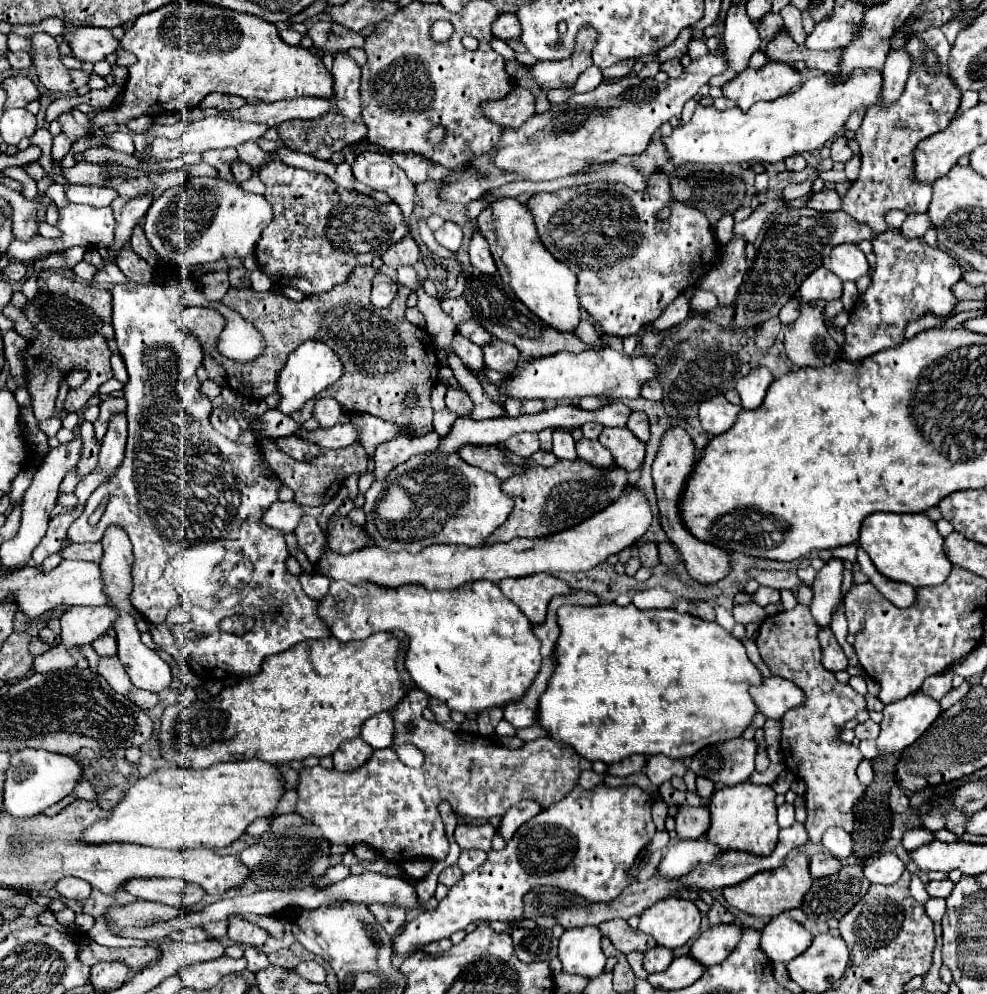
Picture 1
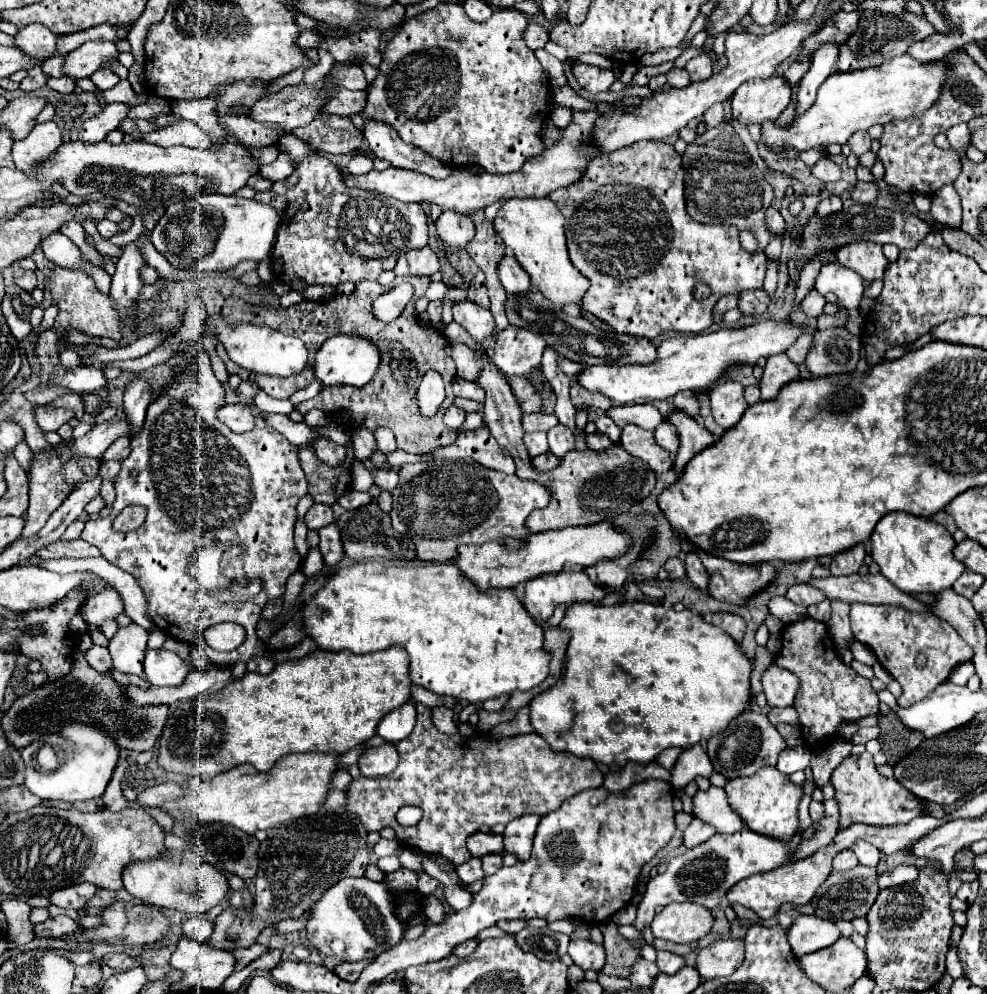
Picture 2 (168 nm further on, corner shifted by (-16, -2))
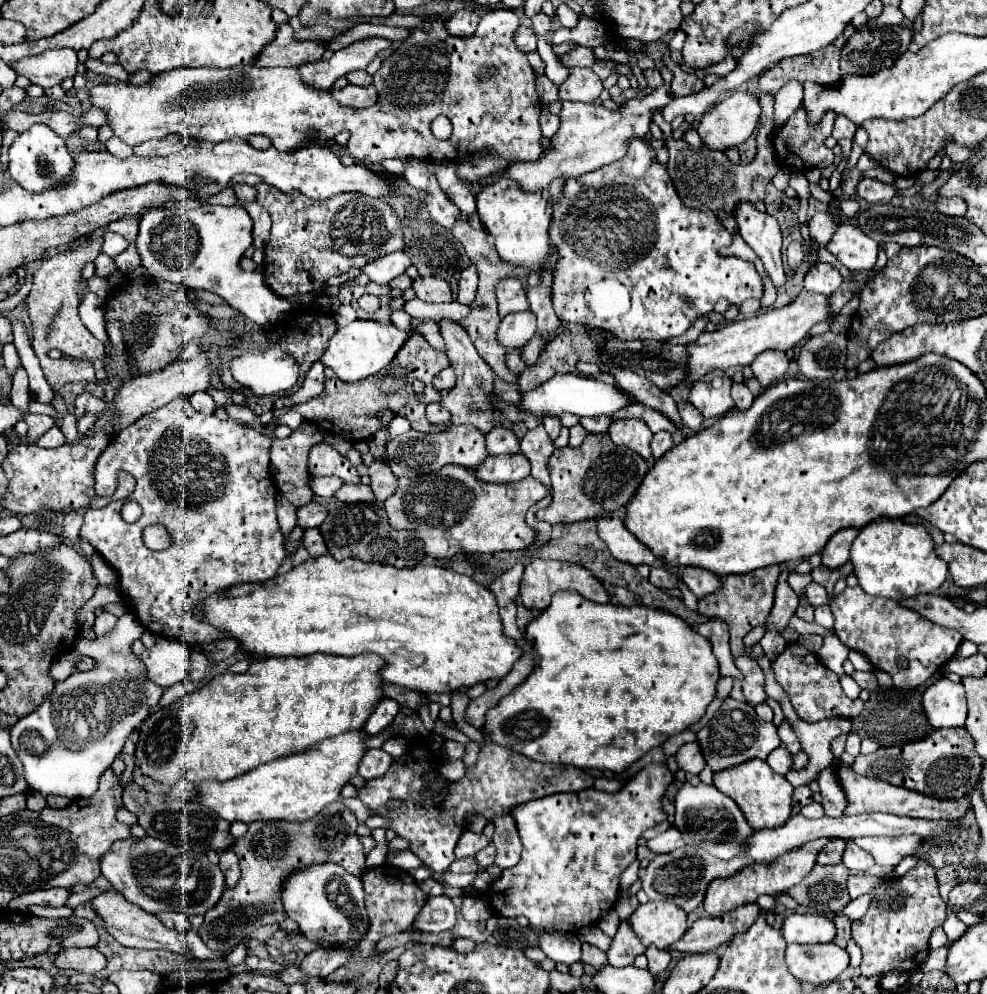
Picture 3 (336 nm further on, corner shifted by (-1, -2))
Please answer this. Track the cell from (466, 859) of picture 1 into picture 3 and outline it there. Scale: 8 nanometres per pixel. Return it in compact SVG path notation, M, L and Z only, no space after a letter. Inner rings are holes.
M489 843L485 849L481 849L481 851L475 855L475 861L477 861L477 865L479 865L481 869L485 869L487 865L491 865L493 859L495 859L495 847L493 847L493 843Z

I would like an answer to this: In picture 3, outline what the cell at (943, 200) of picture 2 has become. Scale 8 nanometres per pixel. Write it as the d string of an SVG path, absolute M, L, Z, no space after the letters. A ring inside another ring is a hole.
M941 195L935 197L935 209L947 217L961 217L965 213L965 203L959 197L945 199Z

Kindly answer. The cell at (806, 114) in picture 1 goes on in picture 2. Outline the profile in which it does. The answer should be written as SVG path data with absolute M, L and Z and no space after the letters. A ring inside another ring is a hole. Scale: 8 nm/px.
M954 51L930 63L920 63L910 55L900 55L884 61L882 67L876 69L862 69L850 73L836 71L820 85L816 103L802 117L794 119L794 125L790 129L780 129L774 123L764 123L764 143L778 153L824 149L832 143L842 145L852 133L870 129L872 125L886 125L894 119L908 119L920 115L938 101L950 71L952 53Z

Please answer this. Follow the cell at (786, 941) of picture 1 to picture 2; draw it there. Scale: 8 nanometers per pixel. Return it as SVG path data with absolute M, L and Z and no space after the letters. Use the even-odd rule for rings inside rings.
M800 915L788 929L788 941L794 955L800 959L806 953L830 947L840 939L840 929L834 921L820 919L816 915Z

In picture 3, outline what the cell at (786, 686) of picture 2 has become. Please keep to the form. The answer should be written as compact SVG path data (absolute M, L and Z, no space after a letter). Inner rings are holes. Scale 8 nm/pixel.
M737 657L737 669L743 673L743 695L751 705L759 705L767 701L765 693L765 673L753 661L753 657Z

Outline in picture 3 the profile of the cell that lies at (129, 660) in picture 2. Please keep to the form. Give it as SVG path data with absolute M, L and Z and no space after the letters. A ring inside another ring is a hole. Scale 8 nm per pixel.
M103 611L101 615L97 615L95 625L93 625L93 631L95 631L97 637L103 637L103 635L107 635L109 631L113 631L115 625L117 625L117 617L115 617L115 615L109 615L109 613Z

